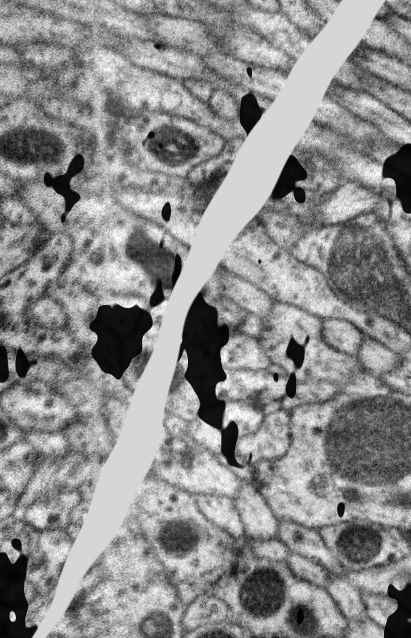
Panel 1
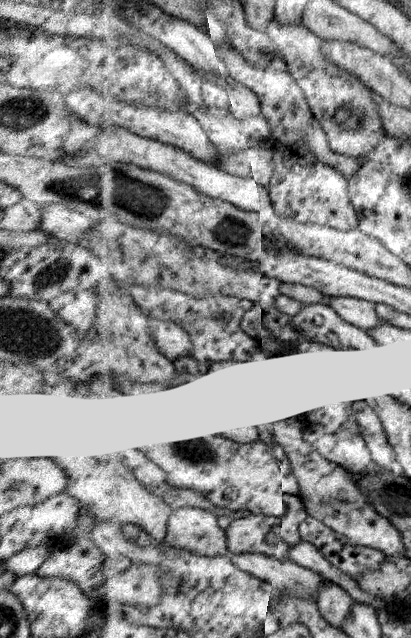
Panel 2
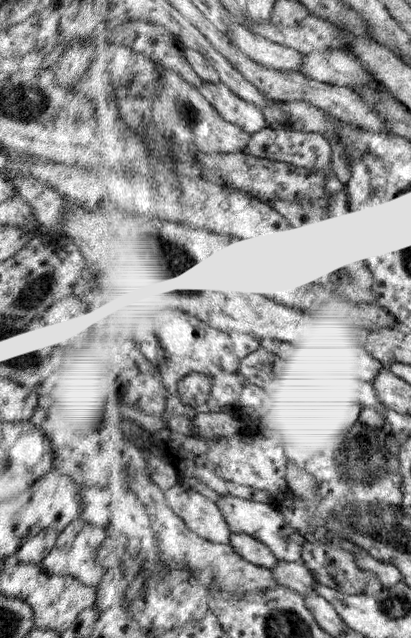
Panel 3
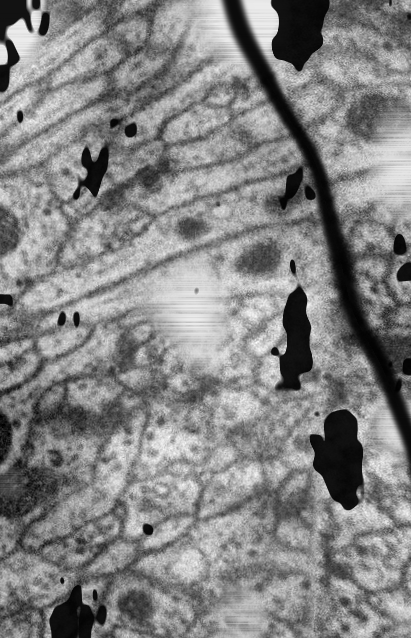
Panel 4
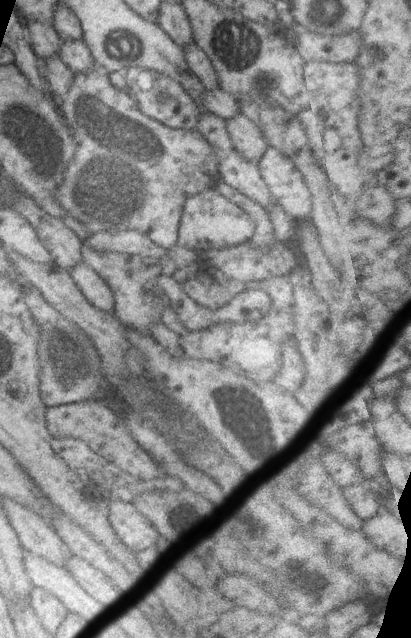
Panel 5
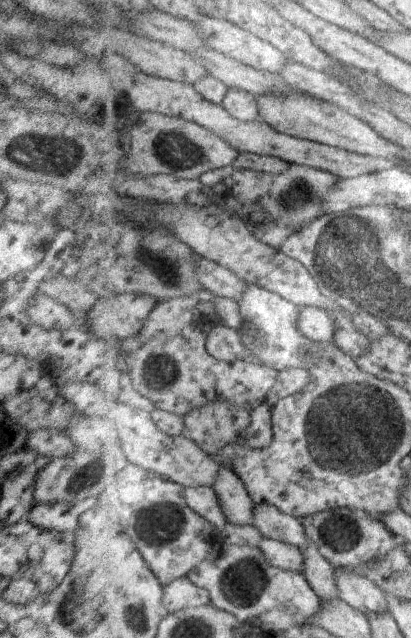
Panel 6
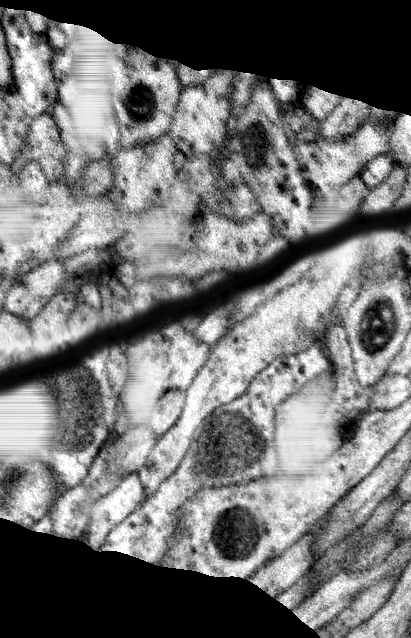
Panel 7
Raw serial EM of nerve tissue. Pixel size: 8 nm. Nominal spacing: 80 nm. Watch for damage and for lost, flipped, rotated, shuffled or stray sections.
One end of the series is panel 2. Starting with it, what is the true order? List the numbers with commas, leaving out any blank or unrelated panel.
2, 4, 3, 5, 7, 1, 6

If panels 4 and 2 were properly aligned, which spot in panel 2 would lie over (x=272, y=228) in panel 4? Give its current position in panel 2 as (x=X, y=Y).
(x=153, y=224)

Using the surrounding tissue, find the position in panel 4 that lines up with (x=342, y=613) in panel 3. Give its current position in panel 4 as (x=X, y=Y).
(x=83, y=577)

